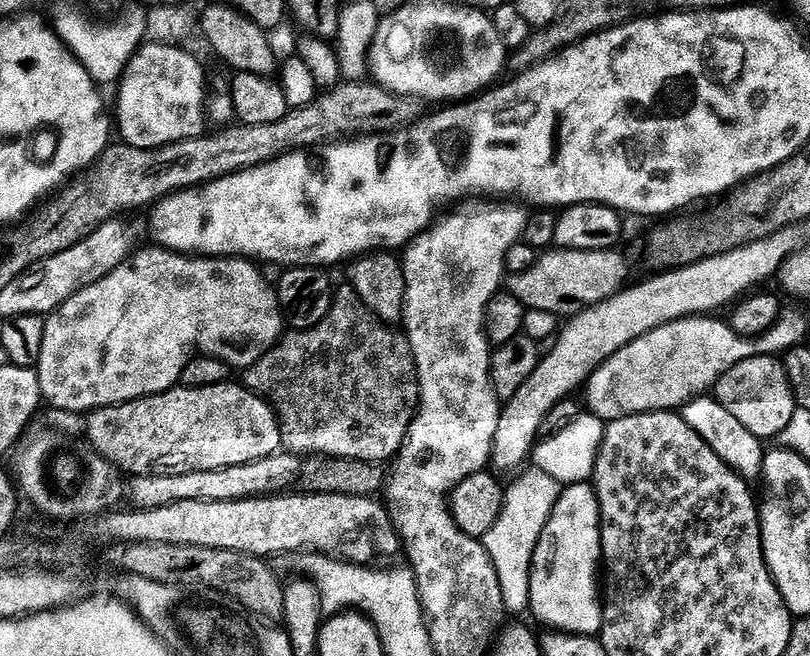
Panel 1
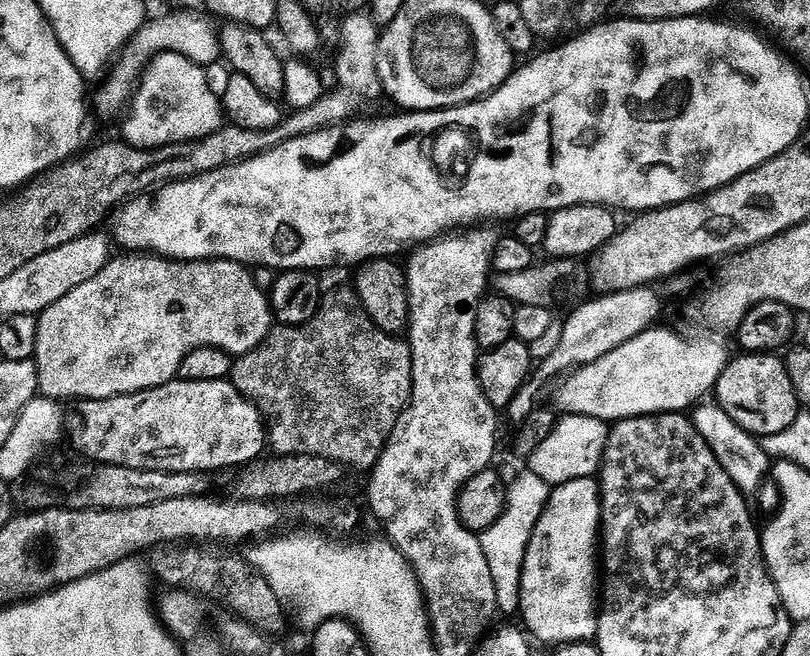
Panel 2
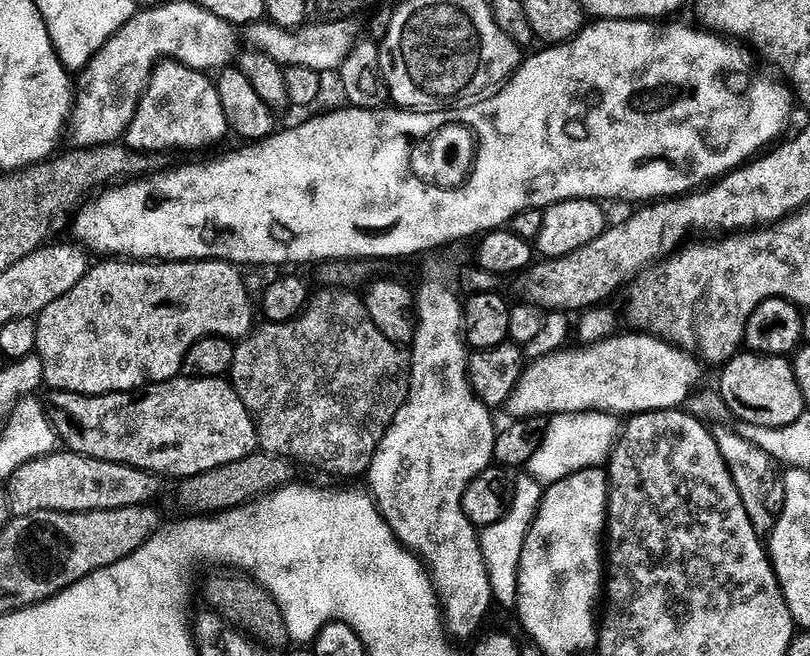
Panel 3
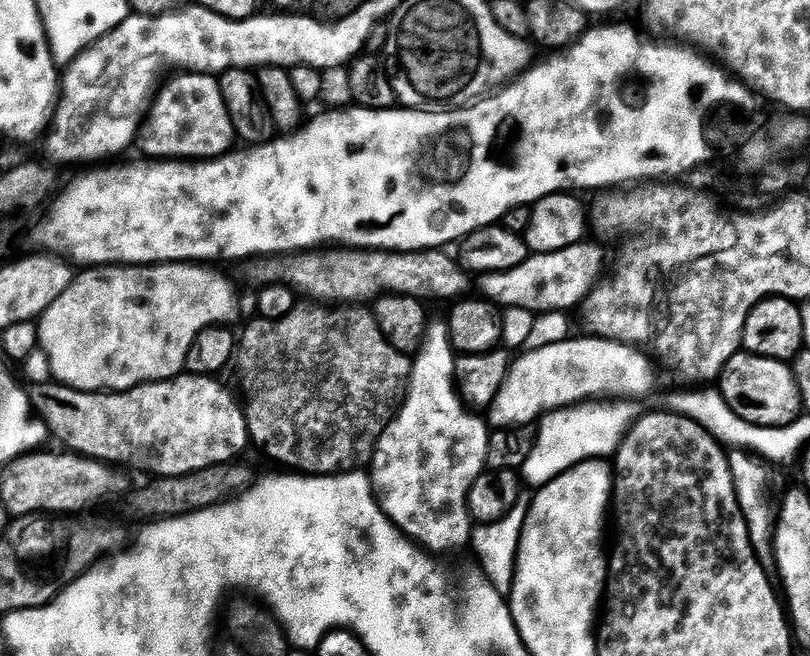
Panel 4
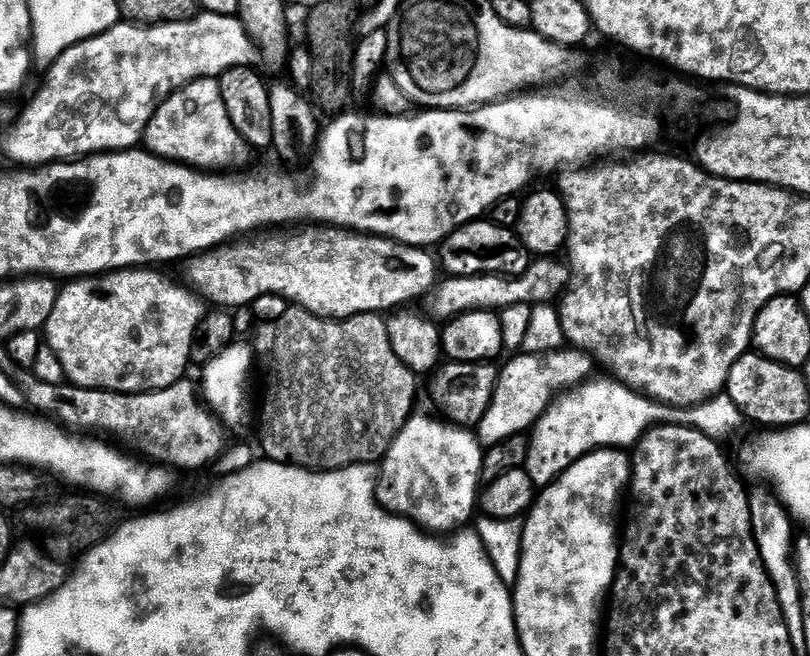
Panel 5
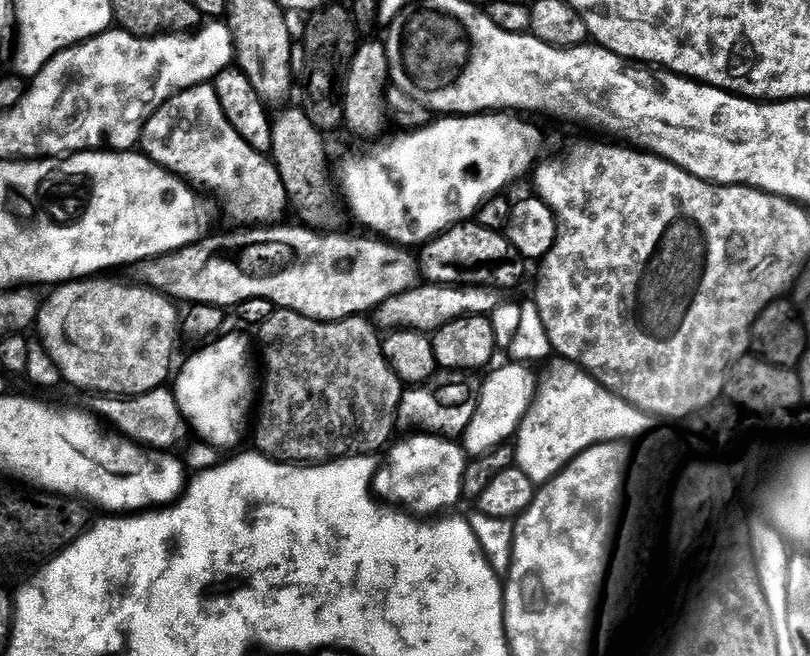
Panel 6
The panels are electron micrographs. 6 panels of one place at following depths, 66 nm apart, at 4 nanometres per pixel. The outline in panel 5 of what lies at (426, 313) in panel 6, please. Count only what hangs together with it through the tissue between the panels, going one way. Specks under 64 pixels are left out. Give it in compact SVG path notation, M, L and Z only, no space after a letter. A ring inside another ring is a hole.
M540 258L521 276L472 276L446 279L437 287L433 317L447 322L463 312L473 310L503 310L518 304L544 304L554 294L554 288L565 274L565 268L555 259Z

